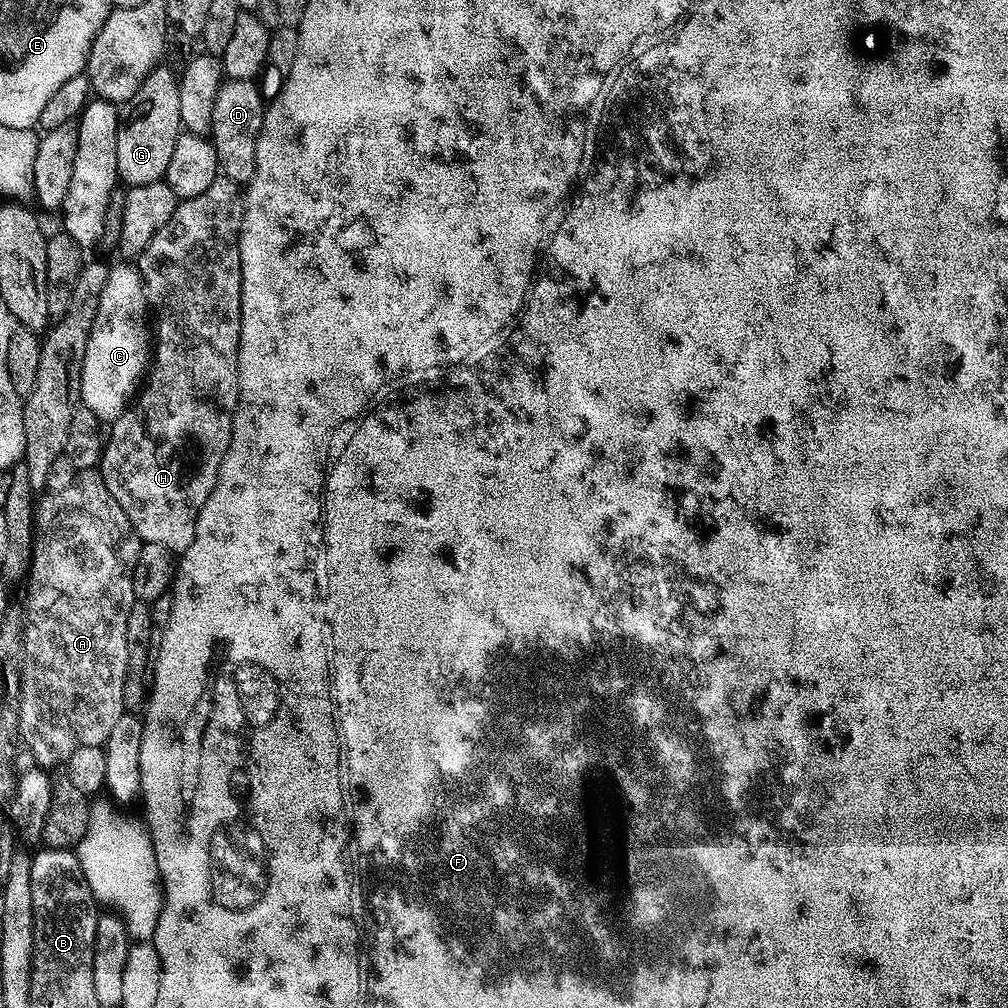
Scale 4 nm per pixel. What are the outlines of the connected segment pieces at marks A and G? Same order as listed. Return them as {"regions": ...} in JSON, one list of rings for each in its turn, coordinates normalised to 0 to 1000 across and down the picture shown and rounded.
{"regions":[[[[79,466],[79,467],[76,467],[76,470],[75,470],[75,473],[74,473],[74,474],[73,474],[73,478],[69,478],[69,482],[65,482],[65,486],[58,486],[58,487],[57,487],[57,488],[48,488],[48,489],[47,489],[47,490],[44,490],[44,491],[41,491],[41,492],[40,492],[40,493],[39,493],[39,496],[38,496],[38,499],[37,499],[37,500],[36,500],[36,501],[35,501],[35,504],[34,504],[34,535],[33,535],[33,538],[32,538],[32,543],[31,543],[31,559],[30,559],[30,567],[31,567],[31,565],[32,565],[32,569],[31,569],[31,570],[30,570],[30,571],[29,571],[29,573],[28,573],[28,575],[29,575],[29,577],[28,577],[28,607],[27,607],[27,603],[26,603],[26,618],[25,618],[25,619],[24,619],[24,620],[23,620],[23,623],[22,623],[22,634],[23,634],[23,636],[24,636],[24,645],[23,645],[23,648],[22,648],[22,658],[21,658],[21,661],[20,661],[20,731],[19,731],[19,733],[20,733],[20,734],[21,734],[21,735],[22,735],[22,738],[23,738],[23,736],[24,736],[24,738],[25,738],[25,740],[26,740],[26,741],[28,741],[28,746],[29,746],[29,748],[30,748],[30,749],[32,749],[32,755],[31,755],[31,757],[32,757],[32,758],[33,758],[33,759],[36,759],[36,760],[39,760],[39,761],[40,761],[40,762],[41,762],[41,763],[44,763],[44,764],[53,764],[53,763],[52,763],[52,762],[56,762],[56,761],[58,761],[58,760],[59,760],[59,758],[60,758],[60,761],[61,761],[61,760],[63,760],[63,759],[66,759],[66,756],[67,756],[67,753],[68,753],[68,752],[69,752],[69,748],[73,748],[73,744],[77,744],[77,743],[78,743],[78,742],[80,742],[80,741],[81,741],[81,740],[102,740],[102,739],[103,739],[103,738],[104,738],[104,737],[105,737],[105,736],[106,736],[106,735],[107,735],[107,733],[108,733],[108,732],[109,732],[109,724],[110,724],[110,722],[111,722],[111,721],[112,721],[112,720],[113,720],[113,719],[114,719],[114,717],[116,717],[116,716],[117,716],[117,712],[121,712],[121,711],[122,711],[122,710],[123,710],[123,709],[125,709],[125,703],[124,703],[124,700],[123,700],[123,697],[122,697],[122,696],[121,696],[121,681],[122,681],[122,680],[123,680],[123,678],[124,678],[124,677],[125,677],[125,665],[126,665],[126,664],[127,664],[127,638],[126,638],[126,637],[125,637],[125,613],[129,613],[129,605],[130,605],[130,604],[131,604],[131,601],[132,601],[132,599],[134,599],[134,598],[136,598],[136,593],[135,593],[135,590],[134,590],[134,589],[133,589],[133,577],[132,577],[132,576],[131,576],[131,570],[132,570],[132,569],[133,569],[133,562],[134,562],[134,561],[135,561],[135,559],[136,559],[136,558],[137,558],[137,550],[138,550],[138,549],[139,549],[139,541],[140,541],[140,539],[141,539],[141,537],[140,537],[140,535],[139,535],[139,533],[138,533],[138,532],[136,532],[136,530],[135,530],[135,527],[133,527],[133,526],[132,526],[132,525],[131,525],[131,519],[130,519],[130,518],[129,518],[129,514],[125,514],[125,506],[121,506],[121,502],[117,502],[117,498],[113,498],[113,494],[109,494],[109,488],[108,488],[108,487],[107,487],[107,486],[105,486],[105,482],[104,482],[104,481],[103,481],[103,479],[102,479],[102,478],[101,478],[101,474],[100,474],[100,473],[99,473],[99,470],[98,470],[98,467],[95,467],[95,466]]],[[[156,65],[147,74],[145,81],[141,81],[141,85],[137,85],[137,93],[133,93],[133,97],[127,99],[121,111],[122,118],[115,130],[115,173],[124,184],[133,187],[163,179],[165,165],[169,165],[169,156],[173,154],[173,145],[181,130],[179,122],[181,112],[177,97],[179,81],[174,70],[171,72],[169,68],[163,66]]]]}

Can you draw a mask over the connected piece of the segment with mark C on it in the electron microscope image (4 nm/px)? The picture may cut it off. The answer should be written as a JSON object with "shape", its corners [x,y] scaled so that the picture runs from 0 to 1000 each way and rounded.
{"shape":[[[130,261],[111,262],[107,279],[101,287],[101,296],[97,296],[97,312],[93,312],[93,323],[85,339],[85,355],[81,355],[81,375],[79,376],[79,396],[82,404],[93,407],[101,419],[110,419],[123,410],[129,398],[134,394],[149,364],[149,321],[143,318],[145,295],[143,281],[138,269]]]}

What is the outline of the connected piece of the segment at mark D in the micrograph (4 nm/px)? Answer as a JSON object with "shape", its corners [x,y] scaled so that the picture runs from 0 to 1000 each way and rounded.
{"shape":[[[227,79],[218,84],[216,97],[212,101],[212,117],[208,138],[216,153],[220,174],[239,185],[252,177],[256,157],[256,137],[262,120],[264,99],[258,96],[255,84],[248,79]]]}

